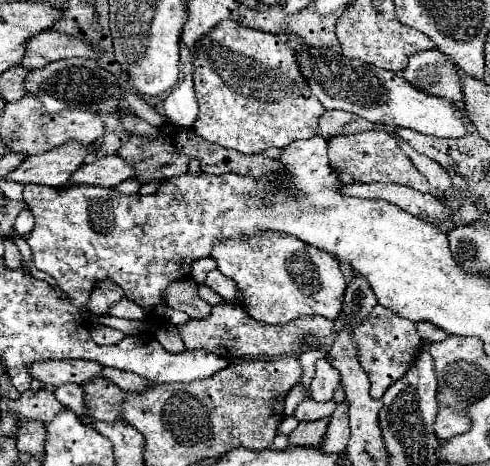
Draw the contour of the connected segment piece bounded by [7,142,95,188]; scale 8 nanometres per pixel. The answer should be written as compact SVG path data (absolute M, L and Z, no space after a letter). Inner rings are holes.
M67 142L45 154L29 156L17 170L7 178L19 184L45 184L45 186L67 186L71 174L83 164L85 156L95 150L93 146L77 146L77 142Z

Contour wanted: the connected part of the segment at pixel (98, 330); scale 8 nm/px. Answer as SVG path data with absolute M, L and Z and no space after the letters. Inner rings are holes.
M91 326L89 334L93 336L93 342L97 344L117 344L123 340L123 332L115 330L115 328L107 328L107 326Z

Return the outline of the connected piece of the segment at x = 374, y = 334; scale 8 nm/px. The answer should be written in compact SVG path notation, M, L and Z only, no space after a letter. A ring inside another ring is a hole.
M379 304L371 310L367 320L355 330L355 338L359 344L359 362L365 374L369 376L373 398L381 398L385 390L403 378L409 370L409 362L413 362L413 354L417 354L417 346L421 346L421 338L413 326L413 322L393 314L393 312Z

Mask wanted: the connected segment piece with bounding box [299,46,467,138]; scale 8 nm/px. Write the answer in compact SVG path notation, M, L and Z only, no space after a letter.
M315 46L299 54L299 70L325 110L345 110L375 124L403 126L437 138L461 138L467 134L467 116L459 112L455 102L425 94L395 72L369 66L361 60L349 60L329 48Z

